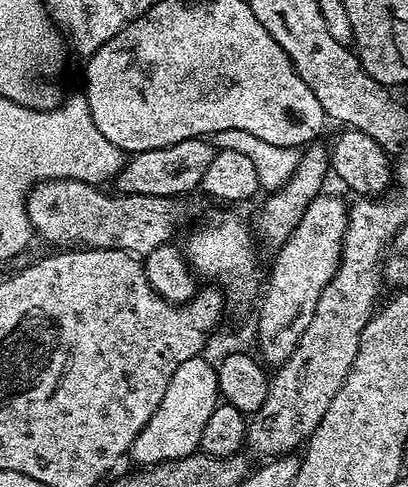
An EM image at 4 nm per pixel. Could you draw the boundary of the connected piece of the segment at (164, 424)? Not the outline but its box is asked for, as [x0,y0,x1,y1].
[130,356,220,467]

